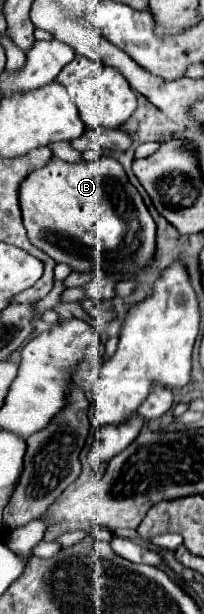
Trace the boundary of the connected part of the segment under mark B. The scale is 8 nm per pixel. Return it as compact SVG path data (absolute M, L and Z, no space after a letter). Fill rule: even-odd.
M102 155L94 163L68 163L52 157L42 169L24 177L20 211L30 243L56 263L70 265L72 271L142 271L156 249L156 223L140 193L128 181L124 167L112 157ZM102 251L118 259L102 259Z

